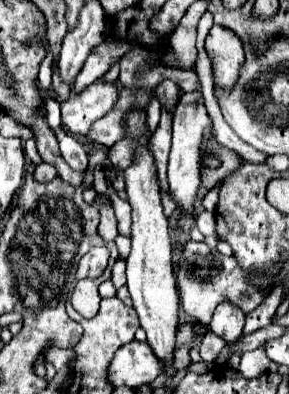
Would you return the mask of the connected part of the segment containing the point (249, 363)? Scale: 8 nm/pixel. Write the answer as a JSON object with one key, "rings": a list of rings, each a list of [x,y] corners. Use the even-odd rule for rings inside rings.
{"rings":[[[260,346],[260,348],[256,348],[256,350],[252,350],[252,352],[246,352],[246,354],[242,356],[242,360],[240,360],[238,366],[238,372],[240,372],[244,378],[256,378],[256,376],[260,376],[260,374],[264,374],[264,372],[268,370],[270,362],[272,362],[272,360],[268,358],[264,346]]]}

